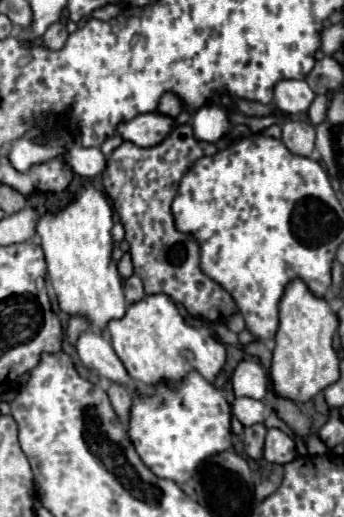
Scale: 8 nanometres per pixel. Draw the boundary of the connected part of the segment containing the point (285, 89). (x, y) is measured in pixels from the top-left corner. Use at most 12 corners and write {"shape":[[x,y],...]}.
{"shape":[[304,80],[274,86],[274,104],[288,116],[310,108],[314,92]]}

